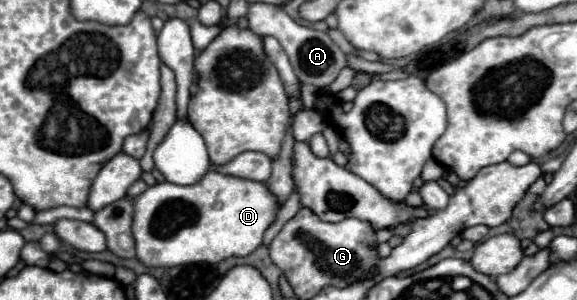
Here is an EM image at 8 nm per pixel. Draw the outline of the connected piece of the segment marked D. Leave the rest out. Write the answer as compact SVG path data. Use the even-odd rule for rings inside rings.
M209 170L197 184L179 186L171 182L157 182L149 186L143 194L139 194L133 202L133 238L137 248L137 260L145 266L173 268L189 264L215 264L231 258L231 256L247 256L257 246L261 246L263 232L275 220L277 204L273 204L273 196L269 196L269 188L261 182L241 180L235 176L225 176Z

